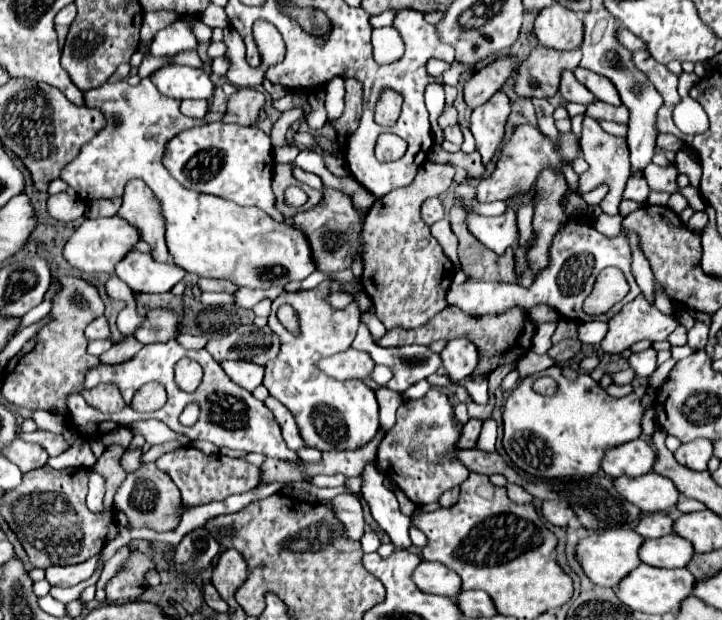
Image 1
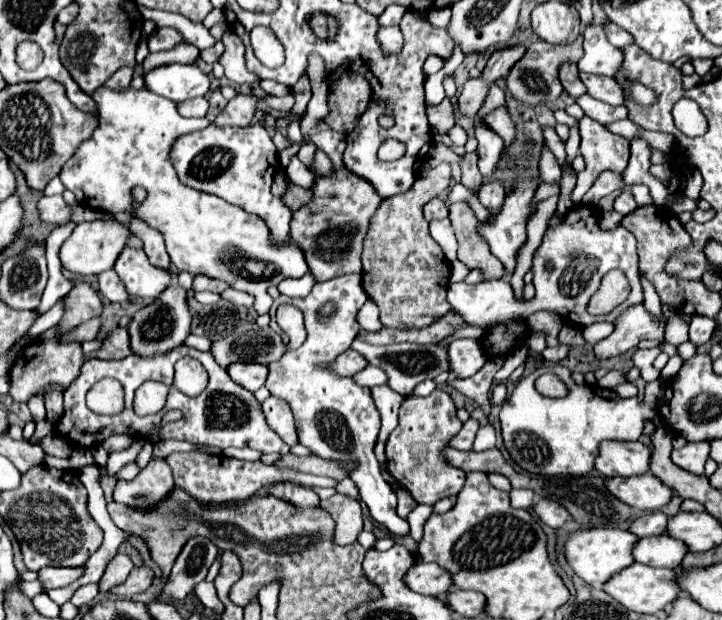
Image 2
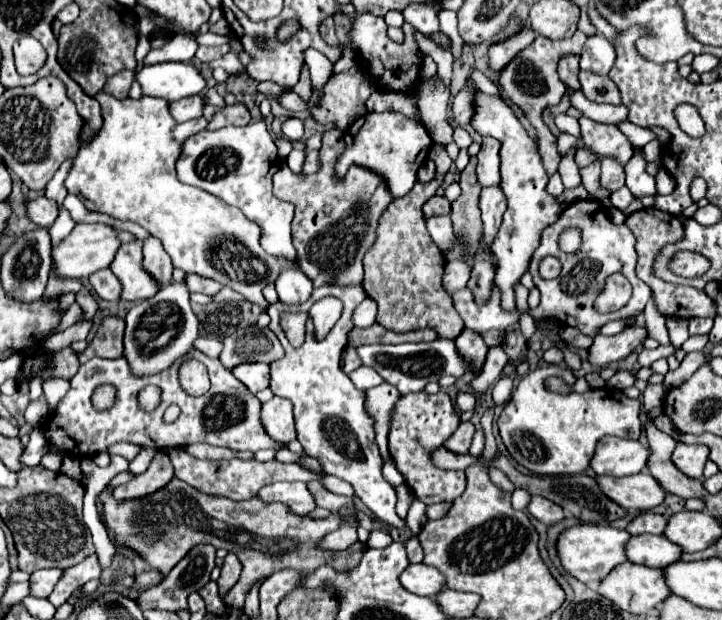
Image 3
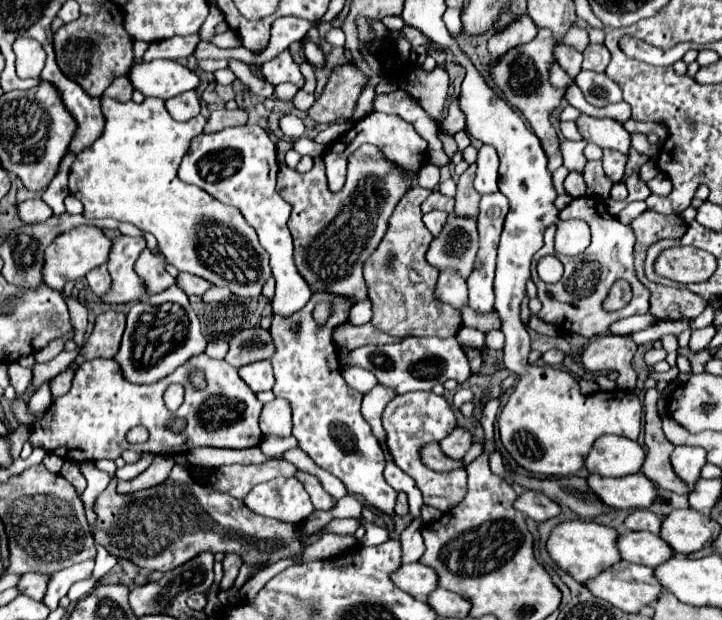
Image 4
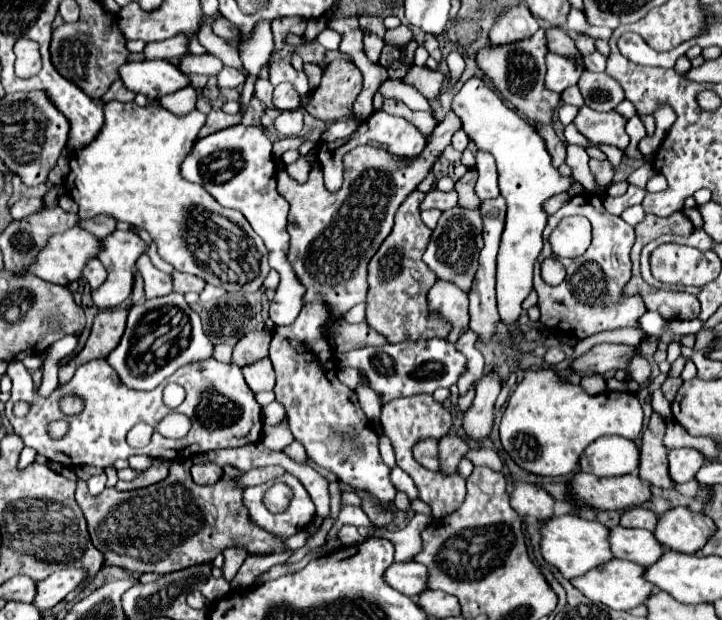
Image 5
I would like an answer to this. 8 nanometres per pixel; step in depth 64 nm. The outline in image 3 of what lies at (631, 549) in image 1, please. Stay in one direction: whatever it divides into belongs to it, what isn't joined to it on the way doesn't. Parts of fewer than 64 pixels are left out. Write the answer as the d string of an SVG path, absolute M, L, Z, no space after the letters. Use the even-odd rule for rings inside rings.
M576 524L570 528L564 528L556 540L556 552L558 558L568 574L572 574L576 580L584 582L592 590L598 588L598 582L616 566L626 562L624 544L630 538L626 530L618 530L612 526L600 526L600 524Z

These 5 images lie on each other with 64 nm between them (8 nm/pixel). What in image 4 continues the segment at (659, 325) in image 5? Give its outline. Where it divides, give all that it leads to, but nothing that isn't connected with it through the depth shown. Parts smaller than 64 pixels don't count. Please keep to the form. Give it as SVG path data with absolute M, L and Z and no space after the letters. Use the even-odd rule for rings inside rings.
M642 314L642 316L630 316L626 320L620 320L616 324L612 324L614 334L626 334L626 332L638 332L638 330L646 330L650 328L654 322L654 316L650 314Z

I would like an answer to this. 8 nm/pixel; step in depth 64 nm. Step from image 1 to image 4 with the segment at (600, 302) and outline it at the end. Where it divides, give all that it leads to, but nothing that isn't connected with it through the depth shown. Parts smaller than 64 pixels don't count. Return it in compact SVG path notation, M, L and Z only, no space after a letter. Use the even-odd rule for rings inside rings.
M620 280L620 282L616 282L616 284L612 286L612 290L610 290L610 294L608 294L606 302L604 302L604 308L606 308L606 310L624 308L624 306L630 302L630 298L632 298L632 288L630 288L630 284L624 282L624 280Z

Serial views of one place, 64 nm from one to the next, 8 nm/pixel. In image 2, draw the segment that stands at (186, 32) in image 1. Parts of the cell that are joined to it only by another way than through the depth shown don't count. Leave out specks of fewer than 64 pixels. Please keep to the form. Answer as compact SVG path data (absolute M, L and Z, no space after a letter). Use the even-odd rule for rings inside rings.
M158 28L158 30L154 30L148 36L148 48L150 48L150 52L160 52L160 50L172 48L174 44L178 44L182 40L184 38L176 30L172 30L172 28Z

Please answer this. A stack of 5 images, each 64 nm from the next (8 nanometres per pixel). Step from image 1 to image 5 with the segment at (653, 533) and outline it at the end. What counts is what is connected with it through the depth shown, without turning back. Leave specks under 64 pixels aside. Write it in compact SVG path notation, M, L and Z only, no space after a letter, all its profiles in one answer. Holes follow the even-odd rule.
M634 506L634 508L628 508L628 510L622 512L620 524L624 528L646 528L646 530L654 530L656 520L658 520L658 516L652 510L642 508L642 506Z

